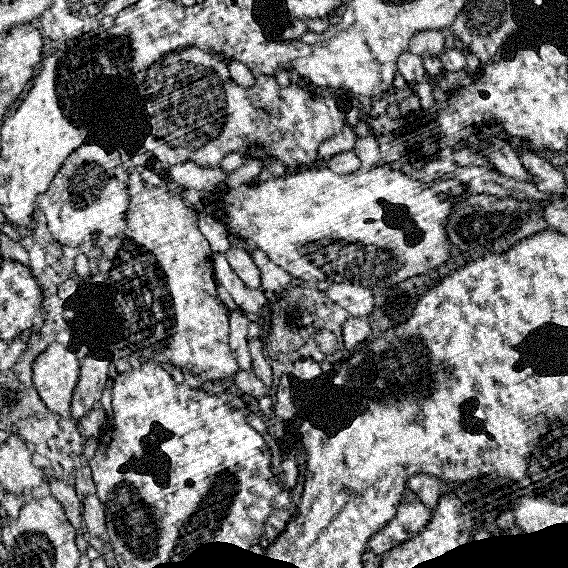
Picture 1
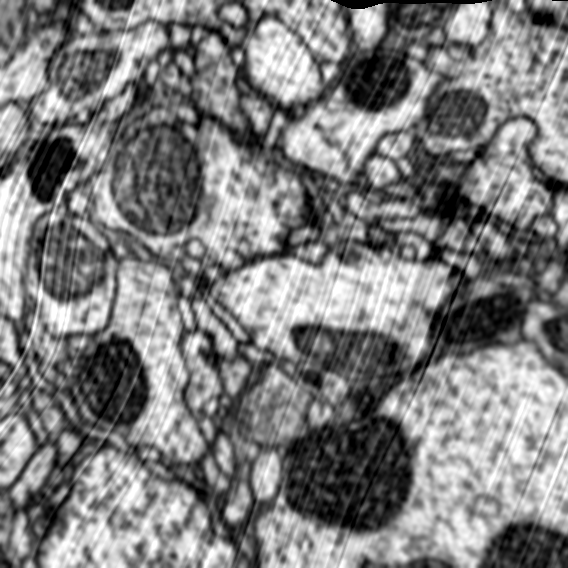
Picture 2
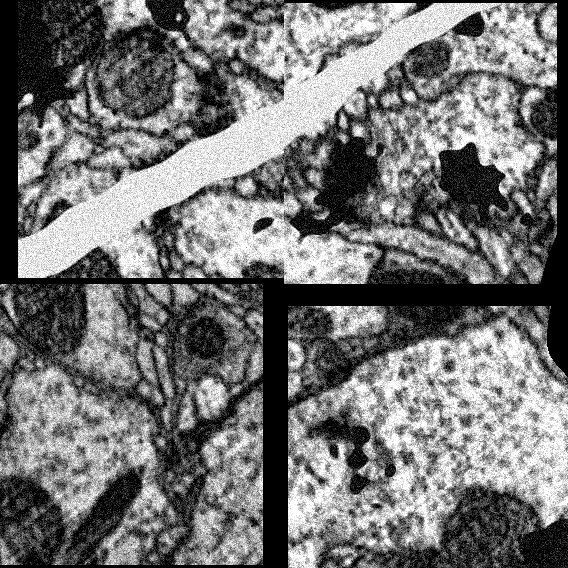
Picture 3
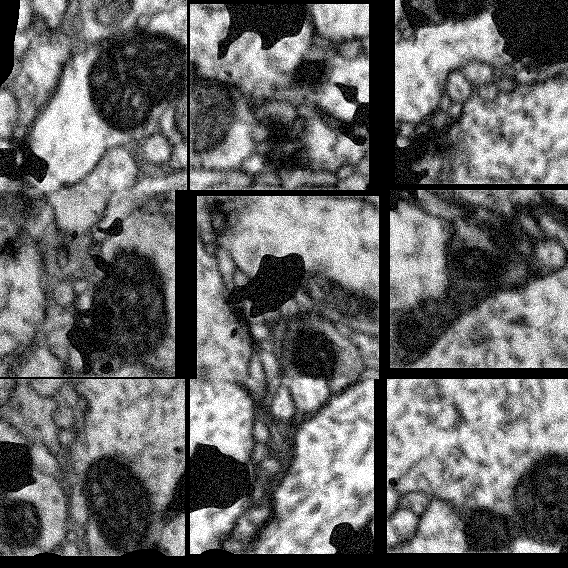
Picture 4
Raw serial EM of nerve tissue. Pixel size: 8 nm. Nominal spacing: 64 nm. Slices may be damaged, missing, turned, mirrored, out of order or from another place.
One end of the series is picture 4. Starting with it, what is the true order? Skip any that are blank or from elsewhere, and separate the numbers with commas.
4, 3, 1, 2

